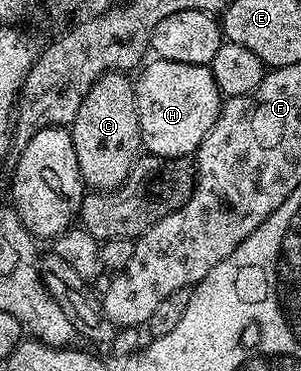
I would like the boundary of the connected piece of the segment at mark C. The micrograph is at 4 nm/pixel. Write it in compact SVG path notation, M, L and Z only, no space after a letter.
M108 71L86 93L78 117L70 125L74 153L78 153L78 169L85 188L92 191L114 191L123 187L130 169L142 154L140 122L136 104L136 88L127 74Z

